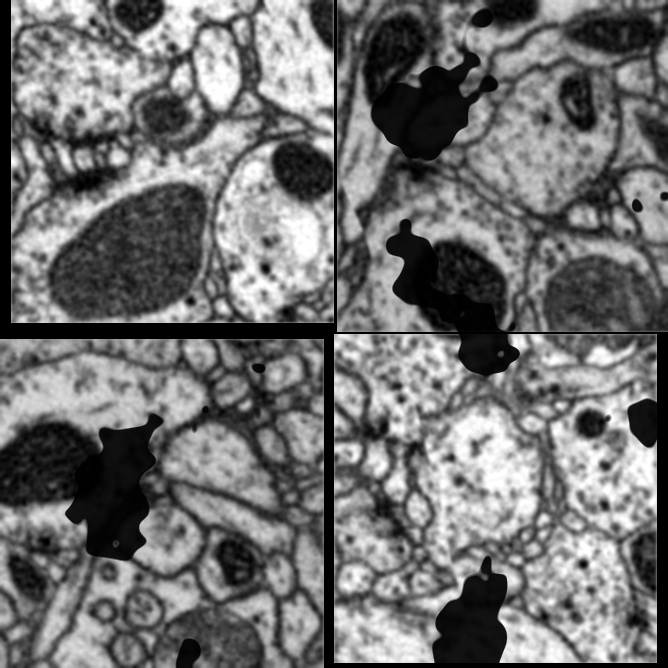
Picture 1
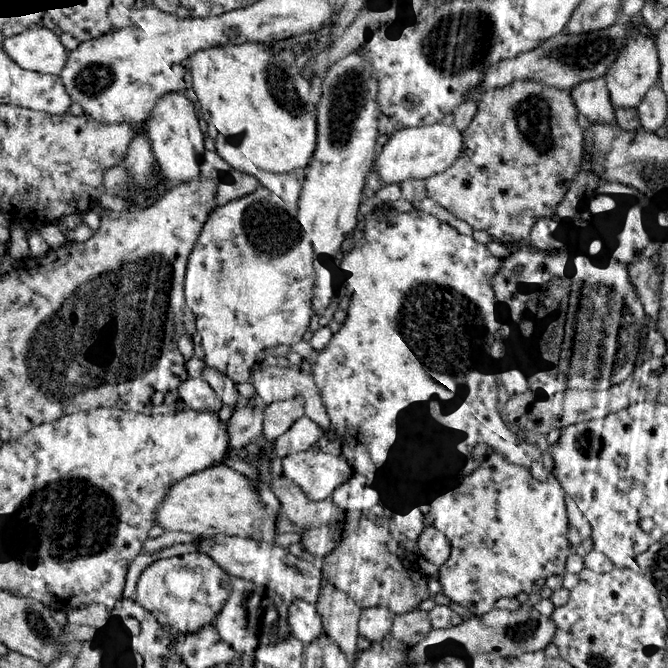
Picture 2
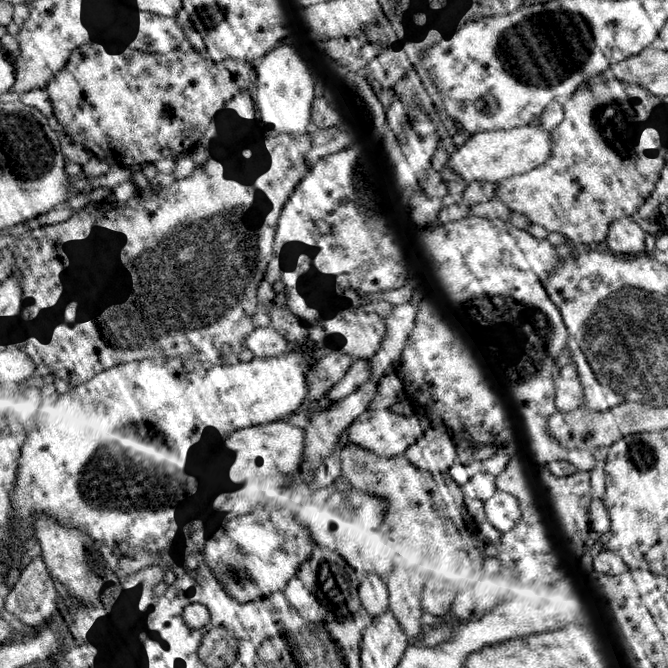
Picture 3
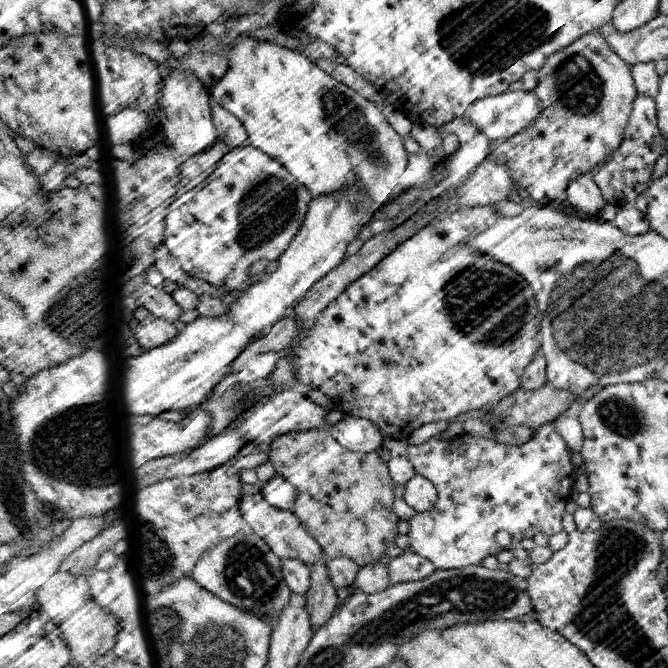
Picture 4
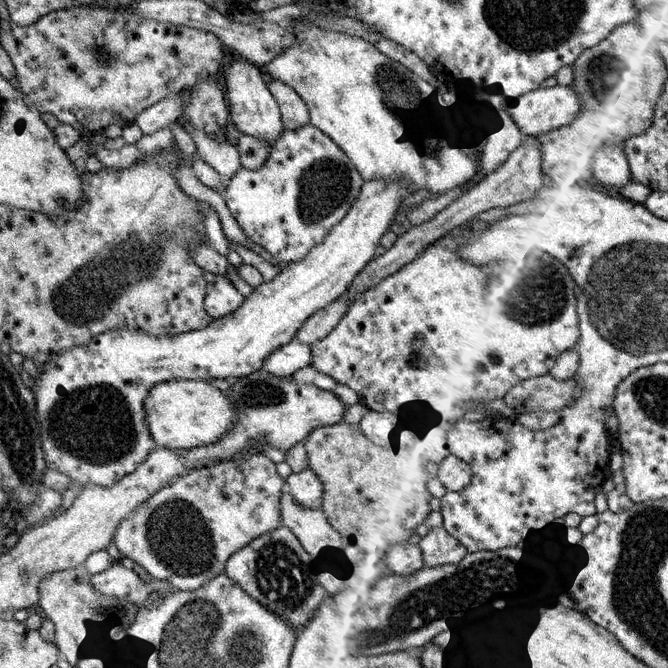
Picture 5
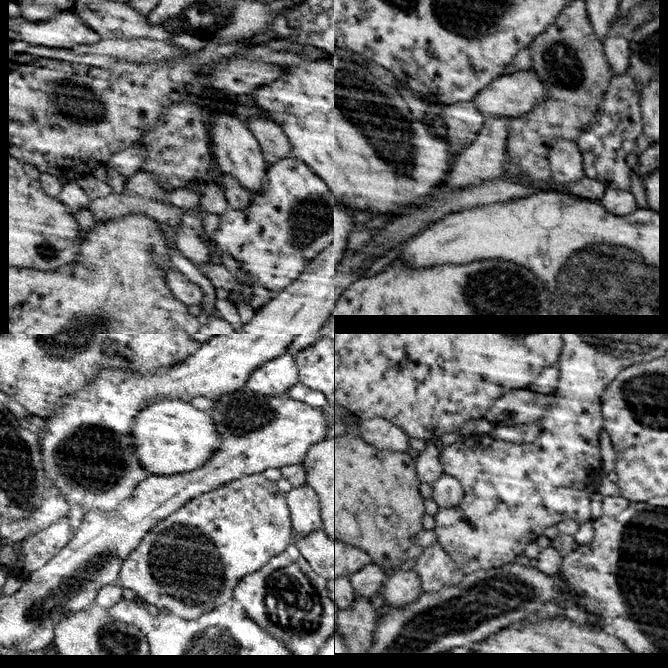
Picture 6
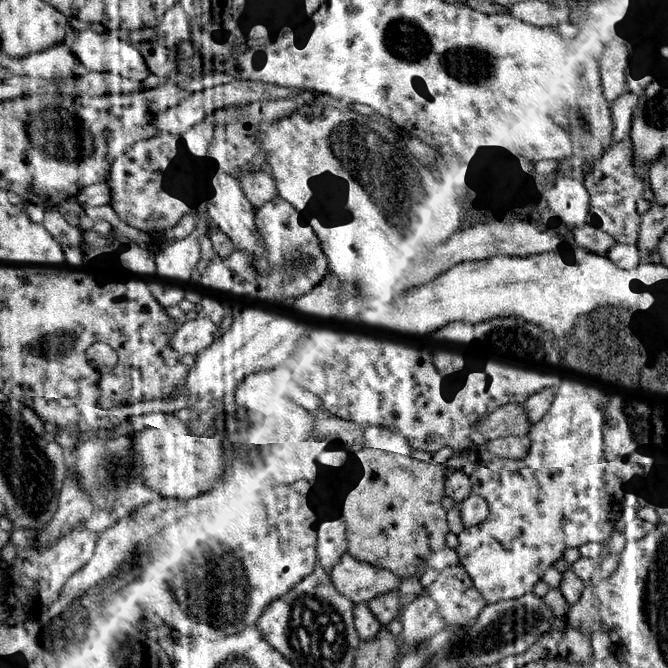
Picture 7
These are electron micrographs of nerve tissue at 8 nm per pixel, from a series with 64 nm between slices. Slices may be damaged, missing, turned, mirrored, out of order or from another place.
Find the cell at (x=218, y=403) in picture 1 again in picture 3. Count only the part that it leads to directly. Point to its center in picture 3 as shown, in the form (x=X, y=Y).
(x=324, y=374)

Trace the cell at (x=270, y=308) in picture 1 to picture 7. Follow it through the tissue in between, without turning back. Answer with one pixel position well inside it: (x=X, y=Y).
(x=299, y=262)

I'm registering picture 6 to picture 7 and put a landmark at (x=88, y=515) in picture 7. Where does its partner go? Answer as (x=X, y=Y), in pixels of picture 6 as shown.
(x=70, y=496)

